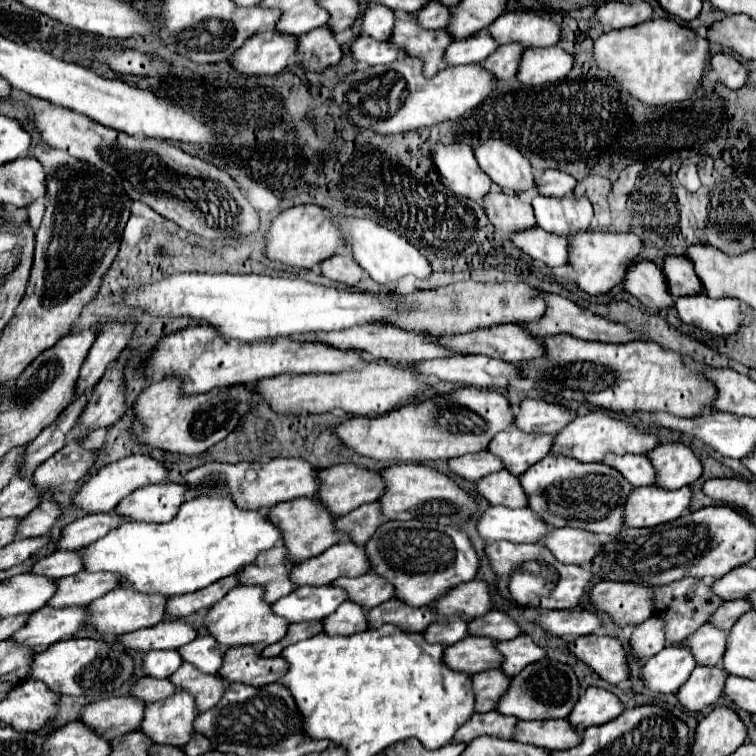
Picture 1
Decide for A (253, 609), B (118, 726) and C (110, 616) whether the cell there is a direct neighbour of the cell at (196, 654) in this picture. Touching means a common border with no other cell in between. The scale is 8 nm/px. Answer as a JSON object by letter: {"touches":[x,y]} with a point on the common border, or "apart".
{"A":{"touches":[215,639]},"B":"apart","C":"apart"}

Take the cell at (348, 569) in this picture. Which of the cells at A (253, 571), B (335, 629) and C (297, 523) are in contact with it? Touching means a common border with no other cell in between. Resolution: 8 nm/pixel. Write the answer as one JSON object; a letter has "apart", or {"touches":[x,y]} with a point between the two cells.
{"A":{"touches":[290,578]},"B":"apart","C":{"touches":[322,552]}}

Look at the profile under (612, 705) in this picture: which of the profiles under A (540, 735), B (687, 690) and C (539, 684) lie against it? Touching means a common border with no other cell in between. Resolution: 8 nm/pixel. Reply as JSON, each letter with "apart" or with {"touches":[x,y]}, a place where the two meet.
{"A":{"touches":[572,726]},"B":"apart","C":{"touches":[574,704]}}

